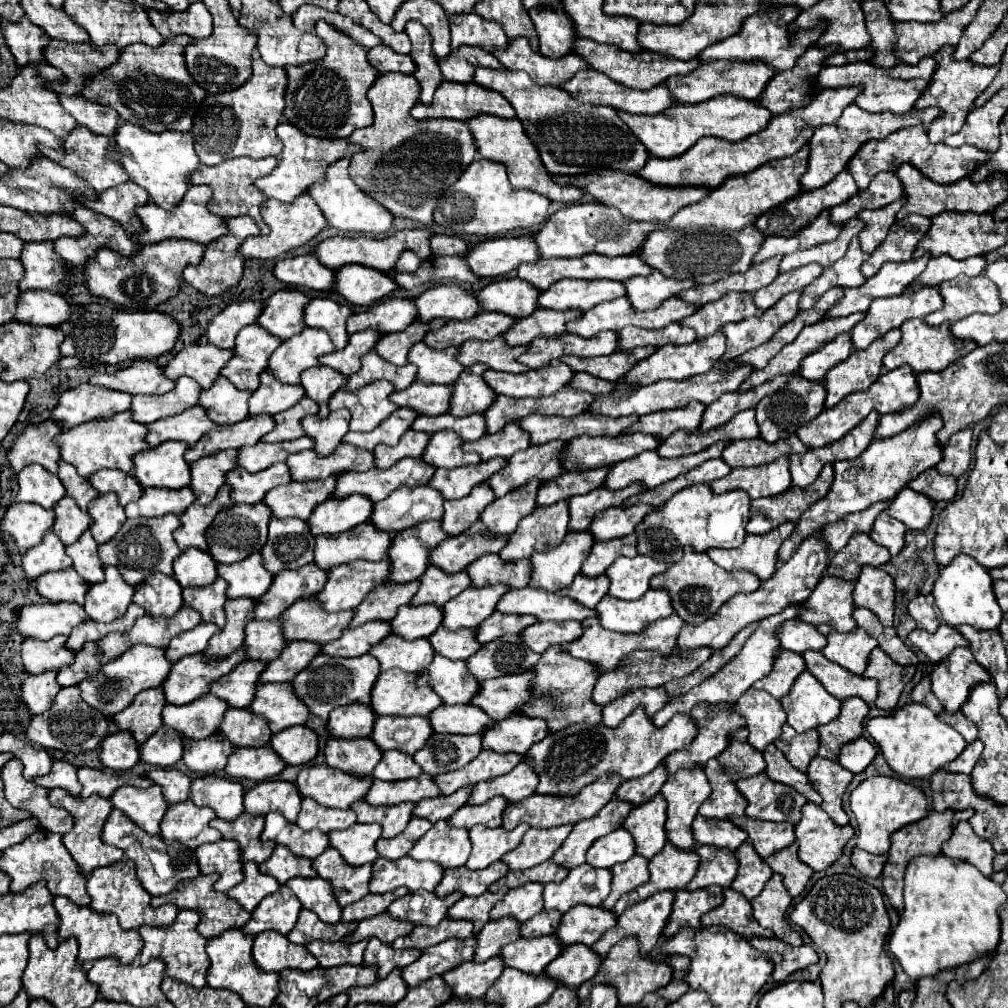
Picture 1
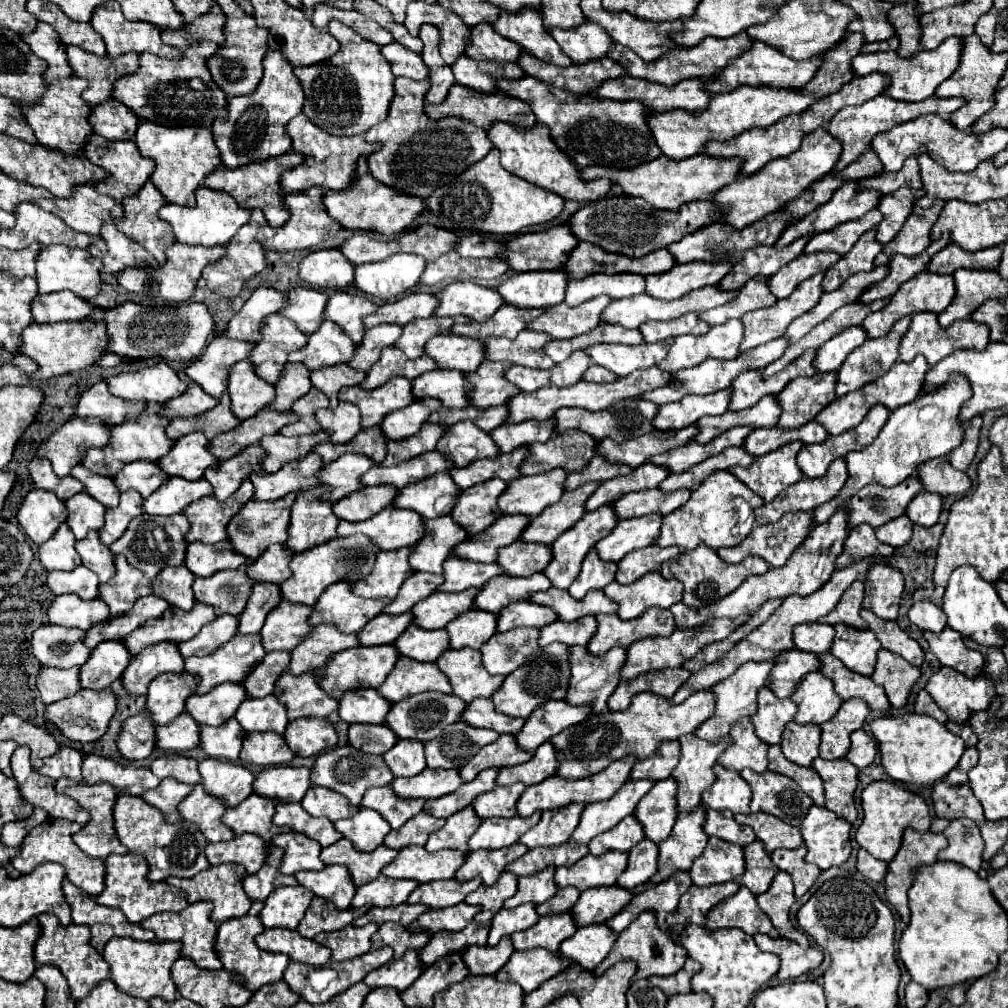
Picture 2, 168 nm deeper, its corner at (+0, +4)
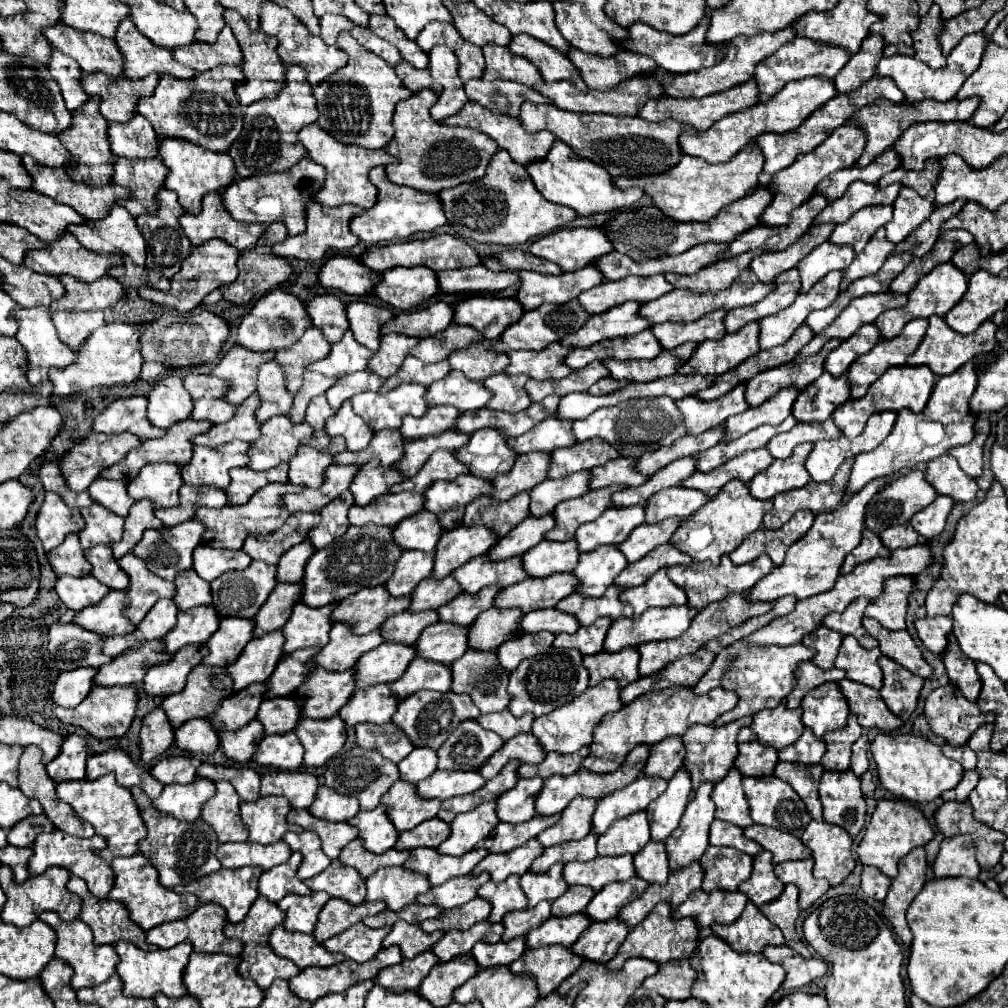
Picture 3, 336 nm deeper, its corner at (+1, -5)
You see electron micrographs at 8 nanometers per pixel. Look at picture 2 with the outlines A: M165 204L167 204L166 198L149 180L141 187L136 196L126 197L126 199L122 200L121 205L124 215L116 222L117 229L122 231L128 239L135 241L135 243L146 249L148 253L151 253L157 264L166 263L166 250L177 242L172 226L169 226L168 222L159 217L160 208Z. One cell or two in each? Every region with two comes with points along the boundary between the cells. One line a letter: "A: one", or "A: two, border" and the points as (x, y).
A: one

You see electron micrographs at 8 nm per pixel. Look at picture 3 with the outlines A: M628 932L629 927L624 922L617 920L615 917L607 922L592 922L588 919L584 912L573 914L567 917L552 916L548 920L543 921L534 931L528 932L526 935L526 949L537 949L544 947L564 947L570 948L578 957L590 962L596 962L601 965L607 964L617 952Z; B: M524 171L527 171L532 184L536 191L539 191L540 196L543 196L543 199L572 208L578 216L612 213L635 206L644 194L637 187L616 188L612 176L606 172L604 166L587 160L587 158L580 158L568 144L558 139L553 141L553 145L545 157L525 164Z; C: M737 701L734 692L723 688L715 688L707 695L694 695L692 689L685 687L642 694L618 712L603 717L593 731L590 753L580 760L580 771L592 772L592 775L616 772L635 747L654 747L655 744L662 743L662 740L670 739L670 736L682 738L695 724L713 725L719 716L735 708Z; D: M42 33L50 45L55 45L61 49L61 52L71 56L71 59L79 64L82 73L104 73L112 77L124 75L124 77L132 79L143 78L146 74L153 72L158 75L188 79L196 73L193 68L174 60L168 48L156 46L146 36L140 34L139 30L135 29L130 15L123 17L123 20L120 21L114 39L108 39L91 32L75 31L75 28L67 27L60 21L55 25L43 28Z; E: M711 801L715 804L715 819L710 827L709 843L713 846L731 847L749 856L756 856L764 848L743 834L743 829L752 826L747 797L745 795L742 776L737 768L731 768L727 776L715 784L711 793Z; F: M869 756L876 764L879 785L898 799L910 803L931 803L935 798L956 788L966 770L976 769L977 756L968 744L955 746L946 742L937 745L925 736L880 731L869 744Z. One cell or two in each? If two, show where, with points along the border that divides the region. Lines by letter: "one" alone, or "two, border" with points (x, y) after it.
A: two, border (592, 922), (580, 935), (570, 947)
B: one
C: one
D: two, border (114, 39), (115, 46), (122, 57), (123, 74)
E: two, border (715, 819), (722, 818), (738, 825), (742, 829)
F: two, border (940, 745), (940, 750), (949, 758), (954, 759), (965, 770)

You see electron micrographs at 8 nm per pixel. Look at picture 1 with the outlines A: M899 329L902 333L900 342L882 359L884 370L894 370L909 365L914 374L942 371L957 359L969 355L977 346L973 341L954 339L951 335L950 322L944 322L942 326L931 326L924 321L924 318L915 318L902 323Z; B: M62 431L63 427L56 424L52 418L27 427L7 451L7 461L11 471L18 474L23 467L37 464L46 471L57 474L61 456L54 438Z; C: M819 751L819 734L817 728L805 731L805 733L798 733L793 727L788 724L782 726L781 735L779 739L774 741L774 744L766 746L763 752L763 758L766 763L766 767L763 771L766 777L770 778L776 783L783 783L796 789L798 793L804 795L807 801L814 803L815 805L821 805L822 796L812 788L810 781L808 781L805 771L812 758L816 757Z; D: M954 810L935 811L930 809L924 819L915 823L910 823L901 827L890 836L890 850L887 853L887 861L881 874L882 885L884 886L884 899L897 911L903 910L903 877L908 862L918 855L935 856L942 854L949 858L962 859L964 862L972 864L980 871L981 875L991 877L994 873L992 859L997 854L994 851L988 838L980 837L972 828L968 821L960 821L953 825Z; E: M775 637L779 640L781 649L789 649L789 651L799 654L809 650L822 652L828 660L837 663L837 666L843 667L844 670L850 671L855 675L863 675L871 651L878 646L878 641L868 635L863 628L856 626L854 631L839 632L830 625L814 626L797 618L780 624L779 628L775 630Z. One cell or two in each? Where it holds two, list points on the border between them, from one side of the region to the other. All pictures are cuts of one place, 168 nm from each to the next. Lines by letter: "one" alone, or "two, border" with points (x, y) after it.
A: one
B: one
C: two, border (772, 744), (797, 770), (804, 772)
D: two, border (954, 825), (951, 833), (940, 847), (941, 853)
E: two, border (817, 626), (816, 629), (825, 639), (825, 645), (821, 651)

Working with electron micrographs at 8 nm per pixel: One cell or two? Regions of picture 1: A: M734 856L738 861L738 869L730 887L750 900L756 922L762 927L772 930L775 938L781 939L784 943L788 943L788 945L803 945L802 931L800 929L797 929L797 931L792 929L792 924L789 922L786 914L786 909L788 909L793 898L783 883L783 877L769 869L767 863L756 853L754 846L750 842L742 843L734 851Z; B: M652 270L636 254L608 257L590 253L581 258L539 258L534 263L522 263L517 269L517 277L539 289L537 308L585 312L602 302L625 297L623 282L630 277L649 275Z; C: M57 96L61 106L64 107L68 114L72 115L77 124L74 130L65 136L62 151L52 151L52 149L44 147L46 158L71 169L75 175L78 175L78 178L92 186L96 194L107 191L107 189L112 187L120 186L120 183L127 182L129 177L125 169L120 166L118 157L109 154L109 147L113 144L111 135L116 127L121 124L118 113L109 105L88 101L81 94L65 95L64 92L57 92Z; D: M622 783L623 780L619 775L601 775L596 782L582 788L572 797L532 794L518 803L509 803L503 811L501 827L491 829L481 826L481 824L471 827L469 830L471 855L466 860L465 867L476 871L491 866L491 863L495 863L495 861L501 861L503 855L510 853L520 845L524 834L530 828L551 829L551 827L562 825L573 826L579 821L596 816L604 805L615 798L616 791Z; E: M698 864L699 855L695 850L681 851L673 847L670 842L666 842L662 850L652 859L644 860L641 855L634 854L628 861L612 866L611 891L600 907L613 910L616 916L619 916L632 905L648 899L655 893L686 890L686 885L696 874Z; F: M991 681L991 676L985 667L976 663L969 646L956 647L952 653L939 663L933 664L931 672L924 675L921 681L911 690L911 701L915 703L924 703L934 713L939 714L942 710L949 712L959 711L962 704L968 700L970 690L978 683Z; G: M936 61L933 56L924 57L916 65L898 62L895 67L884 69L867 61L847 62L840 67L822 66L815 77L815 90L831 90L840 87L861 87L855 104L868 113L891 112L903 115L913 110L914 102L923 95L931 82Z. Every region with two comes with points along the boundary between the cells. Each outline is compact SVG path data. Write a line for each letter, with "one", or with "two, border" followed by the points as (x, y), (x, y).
A: two, border (773, 873), (759, 893), (750, 900)
B: two, border (622, 282), (607, 278), (580, 279), (567, 277), (556, 280), (539, 292)
C: two, border (77, 124), (85, 126), (96, 134), (110, 137)
D: two, border (501, 825), (505, 830), (514, 828), (520, 822), (525, 822), (531, 827)
E: two, border (649, 860), (649, 879), (626, 892), (613, 905), (613, 909)
F: two, border (929, 674), (931, 692), (943, 709)
G: one

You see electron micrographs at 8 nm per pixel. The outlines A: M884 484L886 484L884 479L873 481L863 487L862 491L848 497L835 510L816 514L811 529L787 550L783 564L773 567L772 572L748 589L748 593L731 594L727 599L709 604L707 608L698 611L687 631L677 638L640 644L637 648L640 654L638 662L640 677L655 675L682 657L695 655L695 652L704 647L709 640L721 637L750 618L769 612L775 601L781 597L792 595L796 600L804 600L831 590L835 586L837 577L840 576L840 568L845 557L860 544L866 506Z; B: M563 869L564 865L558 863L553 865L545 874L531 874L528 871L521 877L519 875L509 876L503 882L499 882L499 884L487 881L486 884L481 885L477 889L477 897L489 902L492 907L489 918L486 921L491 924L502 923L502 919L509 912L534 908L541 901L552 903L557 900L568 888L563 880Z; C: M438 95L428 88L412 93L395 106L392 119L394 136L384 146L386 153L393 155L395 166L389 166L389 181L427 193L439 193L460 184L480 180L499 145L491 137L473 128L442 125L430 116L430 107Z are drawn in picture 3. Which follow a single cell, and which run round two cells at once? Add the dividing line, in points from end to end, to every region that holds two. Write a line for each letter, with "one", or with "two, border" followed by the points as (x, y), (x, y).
A: two, border (748, 593), (747, 599), (750, 602), (773, 603)
B: two, border (520, 877), (518, 884), (526, 898), (526, 908)
C: one

